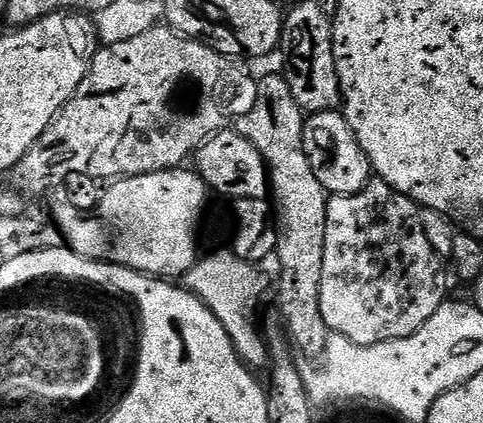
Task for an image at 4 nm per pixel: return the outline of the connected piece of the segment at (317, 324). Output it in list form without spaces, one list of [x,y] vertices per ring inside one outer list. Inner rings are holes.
[[[286,76],[267,77],[258,82],[258,87],[259,96],[255,99],[255,106],[239,118],[237,132],[249,139],[249,143],[253,143],[267,161],[273,205],[277,210],[277,254],[279,253],[279,261],[283,264],[283,273],[287,276],[287,285],[291,289],[311,293],[308,301],[293,298],[291,305],[283,309],[283,321],[287,324],[287,331],[295,340],[296,347],[304,353],[303,357],[319,359],[326,351],[329,336],[325,319],[321,319],[318,296],[315,296],[321,283],[329,194],[321,187],[317,175],[313,175],[313,167],[303,149],[305,114],[297,99],[293,99],[293,91],[289,91]]]

